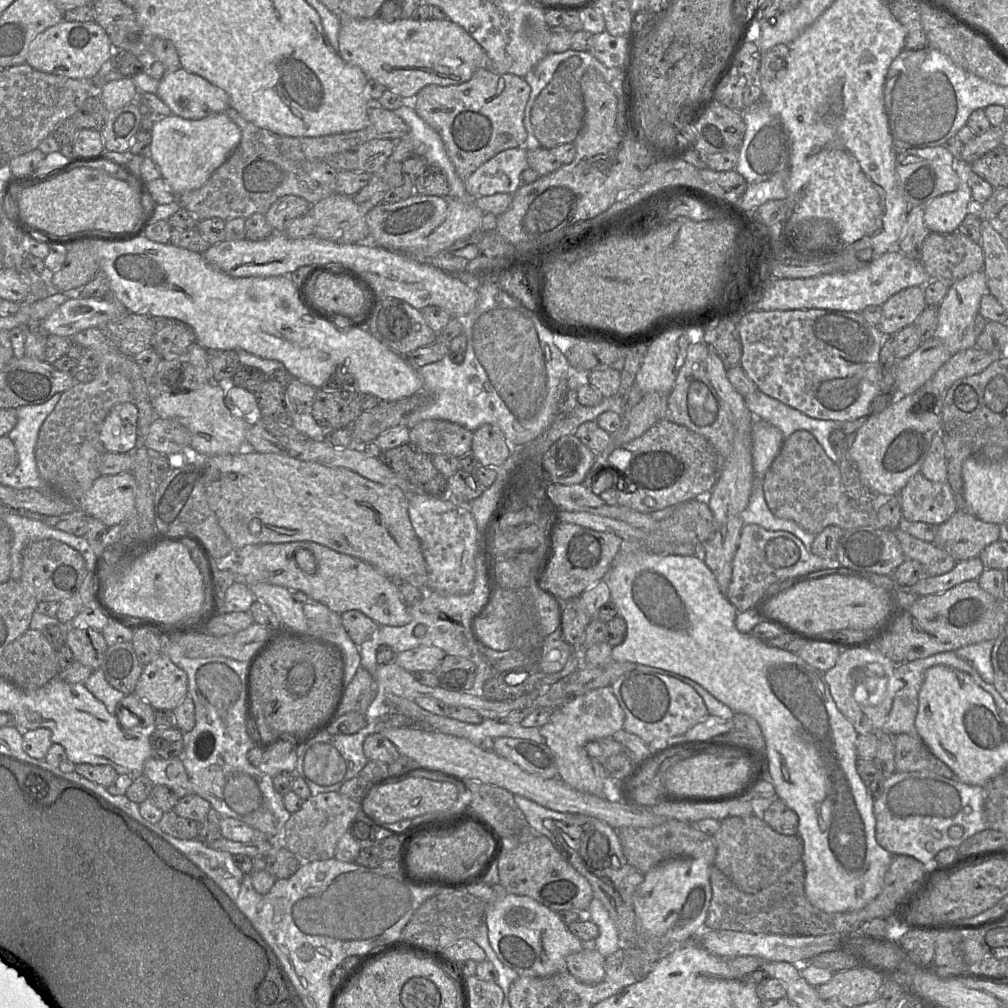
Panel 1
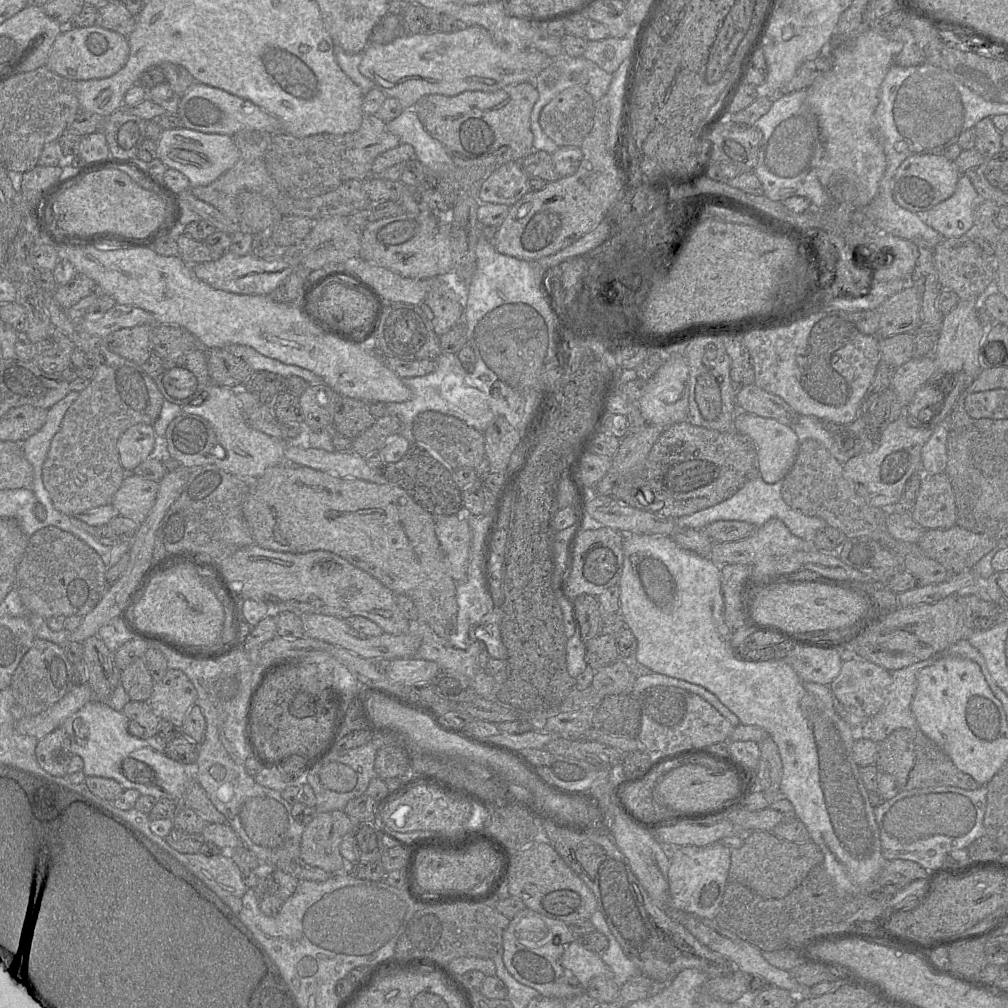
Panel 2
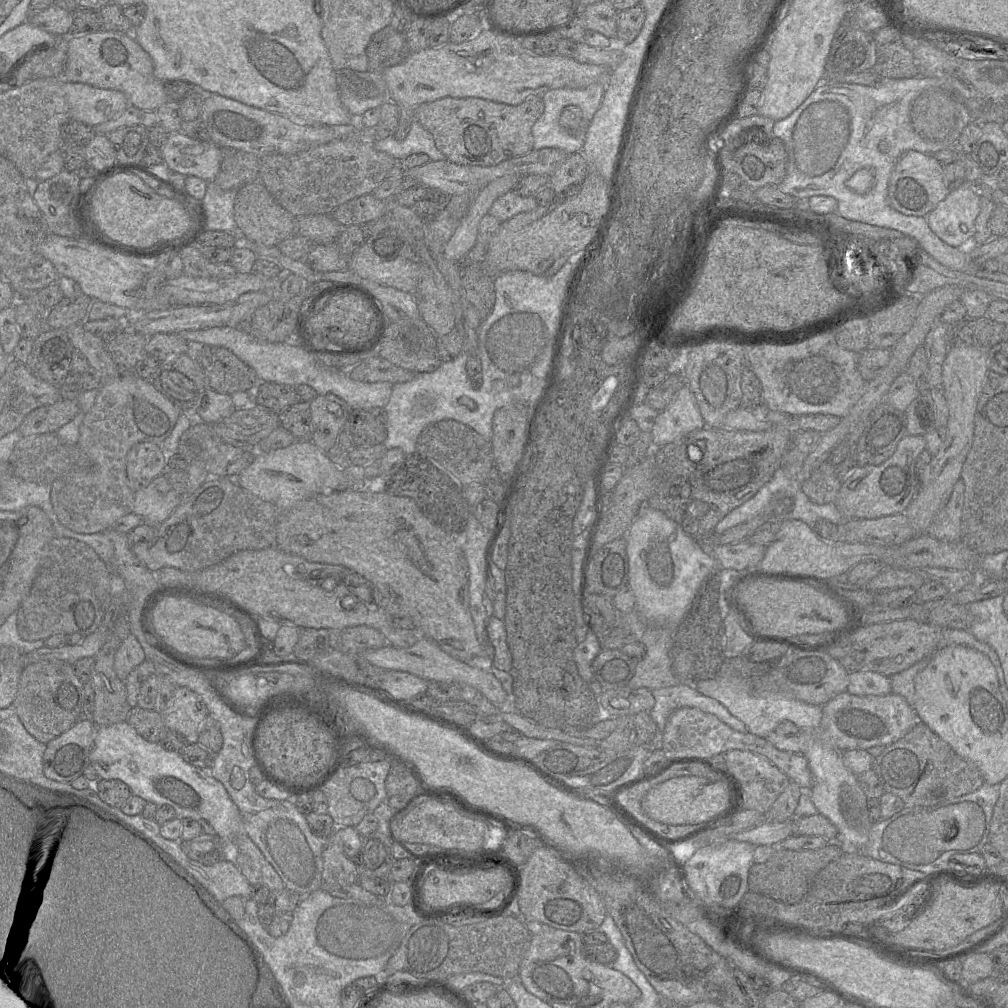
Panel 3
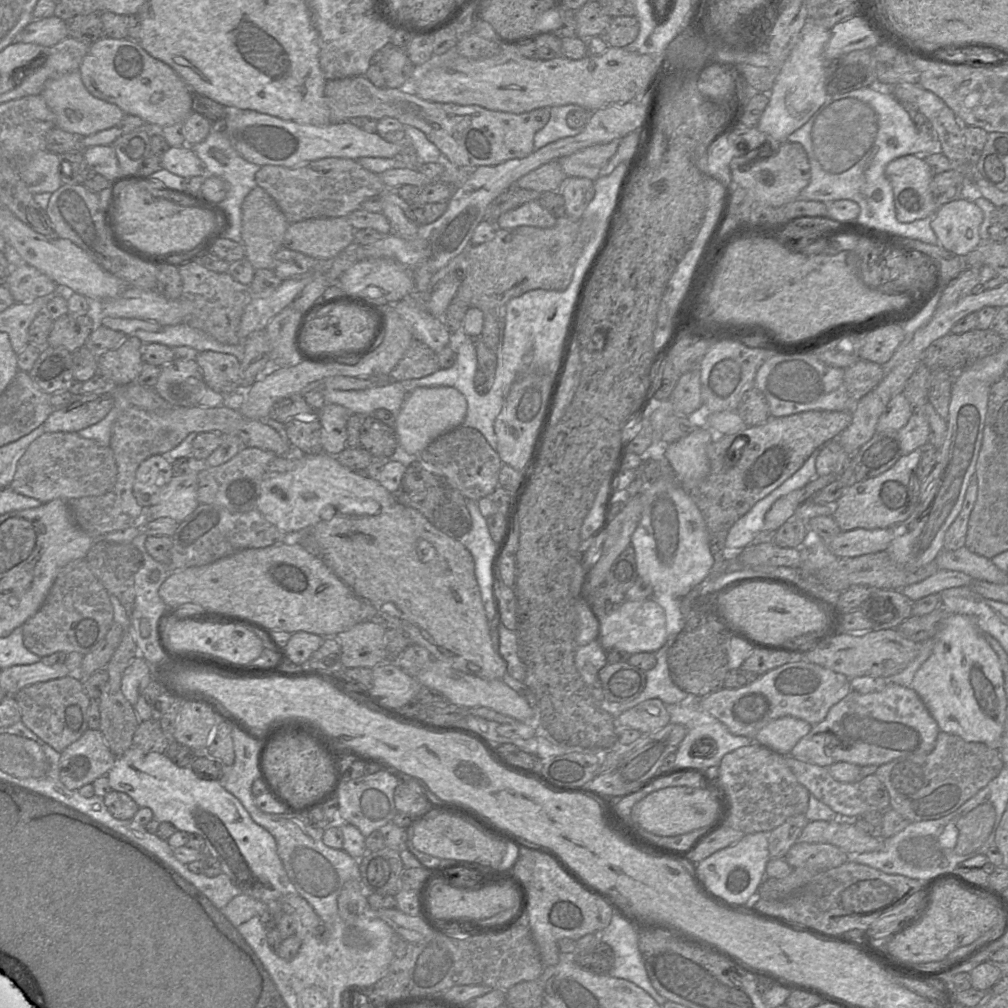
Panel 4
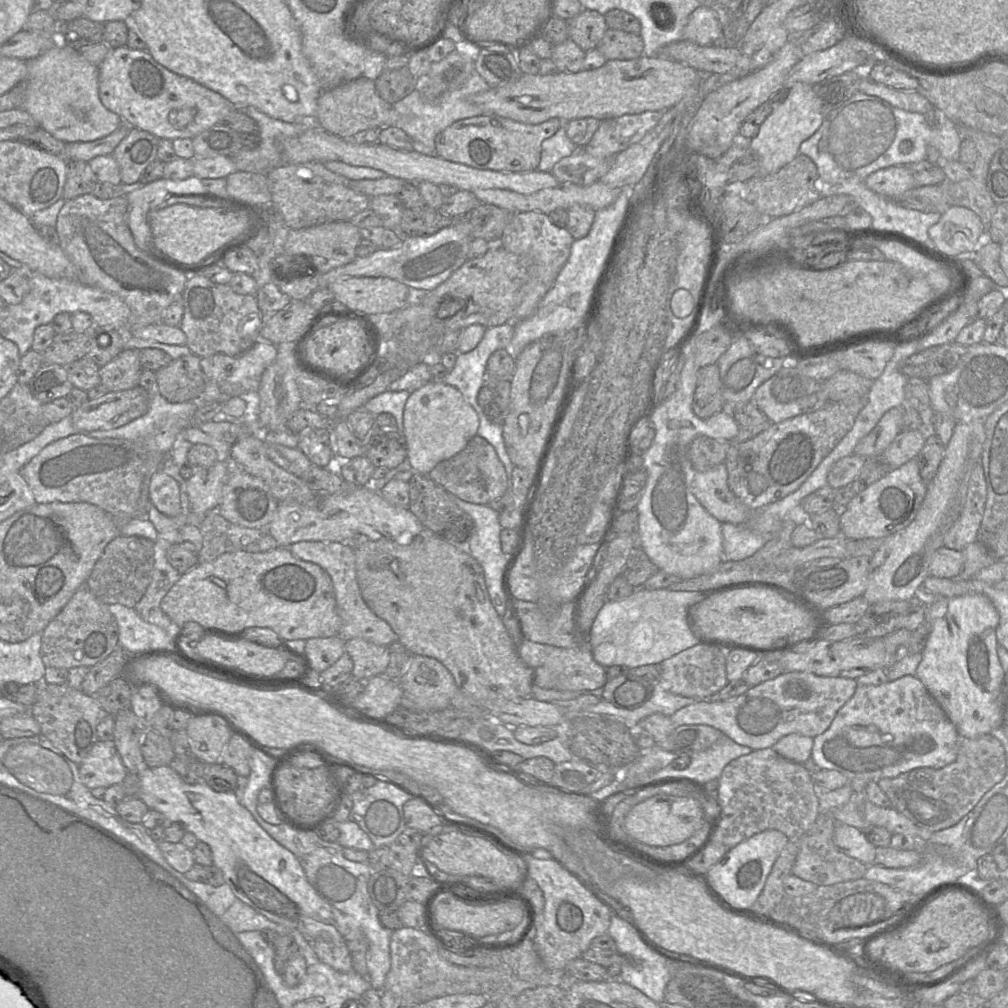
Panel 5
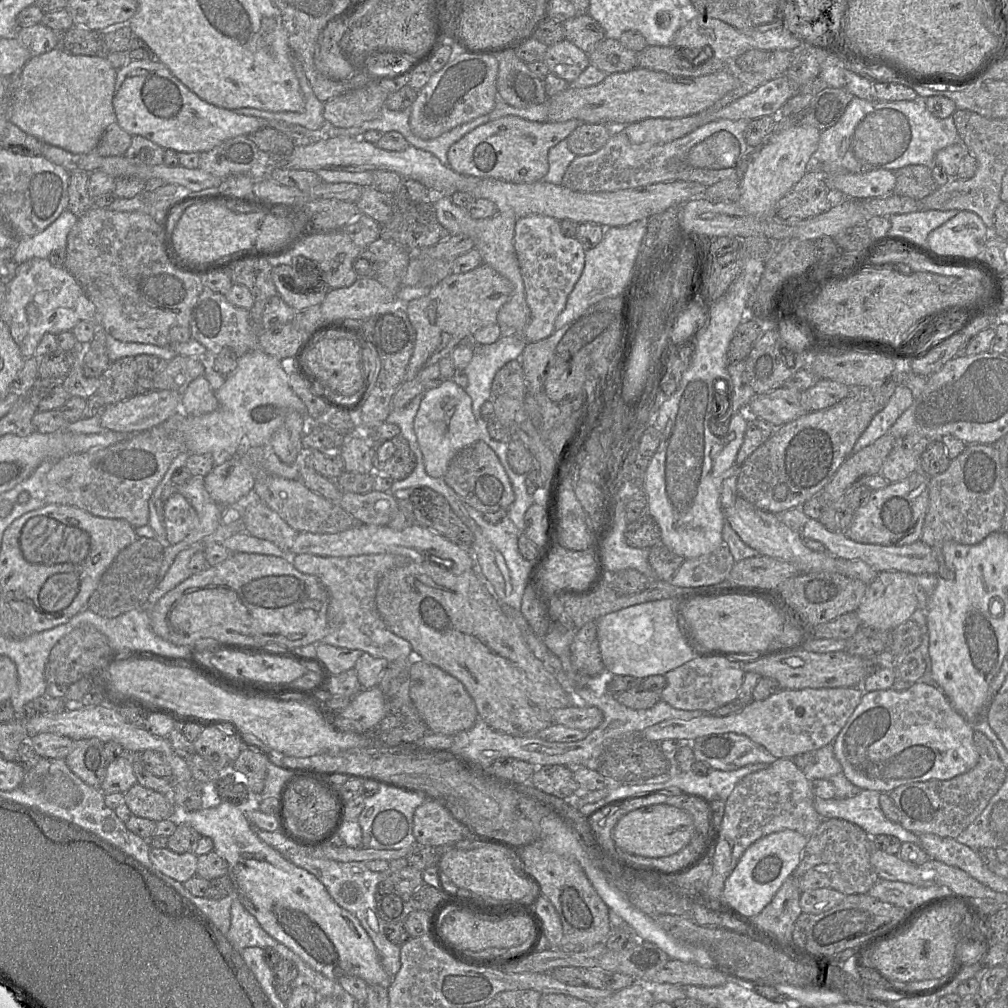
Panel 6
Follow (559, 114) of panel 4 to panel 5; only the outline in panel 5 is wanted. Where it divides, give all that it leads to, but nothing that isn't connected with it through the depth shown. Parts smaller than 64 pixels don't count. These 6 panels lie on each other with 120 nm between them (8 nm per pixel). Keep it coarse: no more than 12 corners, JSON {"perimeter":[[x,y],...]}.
{"perimeter":[[562,120],[559,130],[542,142],[538,170],[551,173],[554,165],[579,148],[568,137]]}

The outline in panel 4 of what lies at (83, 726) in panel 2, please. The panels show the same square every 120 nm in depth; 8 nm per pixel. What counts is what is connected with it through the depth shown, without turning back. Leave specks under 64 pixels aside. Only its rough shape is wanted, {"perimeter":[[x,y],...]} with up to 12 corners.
{"perimeter":[[134,745],[112,790],[200,835],[241,894],[296,892],[274,837],[219,780]]}

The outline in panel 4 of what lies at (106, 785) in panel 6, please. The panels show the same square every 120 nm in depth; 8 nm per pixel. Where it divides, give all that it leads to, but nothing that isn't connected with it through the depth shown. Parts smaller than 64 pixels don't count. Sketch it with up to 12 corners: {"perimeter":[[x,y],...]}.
{"perimeter":[[89,728],[60,753],[59,778],[78,790],[106,776],[115,759]]}

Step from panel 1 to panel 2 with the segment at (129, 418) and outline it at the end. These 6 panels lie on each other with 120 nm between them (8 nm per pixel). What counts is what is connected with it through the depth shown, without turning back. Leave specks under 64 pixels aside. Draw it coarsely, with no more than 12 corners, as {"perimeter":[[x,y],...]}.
{"perimeter":[[138,423],[118,440],[131,473],[155,447],[153,426]]}

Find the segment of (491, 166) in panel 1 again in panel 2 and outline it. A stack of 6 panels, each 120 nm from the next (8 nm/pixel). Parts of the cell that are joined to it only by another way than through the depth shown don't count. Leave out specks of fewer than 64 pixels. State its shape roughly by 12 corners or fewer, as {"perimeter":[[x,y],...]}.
{"perimeter":[[521,162],[497,167],[480,184],[480,203],[512,206],[531,191]]}

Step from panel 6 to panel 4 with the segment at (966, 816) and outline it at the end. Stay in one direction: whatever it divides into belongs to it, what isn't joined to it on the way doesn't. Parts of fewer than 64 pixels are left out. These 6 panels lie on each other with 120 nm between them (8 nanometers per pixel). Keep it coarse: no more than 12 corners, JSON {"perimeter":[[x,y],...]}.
{"perimeter":[[940,731],[875,774],[908,822],[953,813],[999,775],[999,749]]}

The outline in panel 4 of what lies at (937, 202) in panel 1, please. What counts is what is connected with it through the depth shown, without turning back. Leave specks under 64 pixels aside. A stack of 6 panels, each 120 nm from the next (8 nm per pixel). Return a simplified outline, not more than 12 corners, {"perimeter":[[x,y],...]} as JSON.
{"perimeter":[[961,197],[939,207],[931,228],[965,257],[980,245],[982,210]]}

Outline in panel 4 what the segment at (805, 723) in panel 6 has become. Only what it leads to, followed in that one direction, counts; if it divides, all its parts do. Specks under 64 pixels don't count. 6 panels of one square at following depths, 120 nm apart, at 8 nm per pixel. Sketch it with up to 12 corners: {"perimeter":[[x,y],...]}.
{"perimeter":[[814,663],[775,668],[699,706],[753,740],[792,716],[812,726],[851,691]]}

